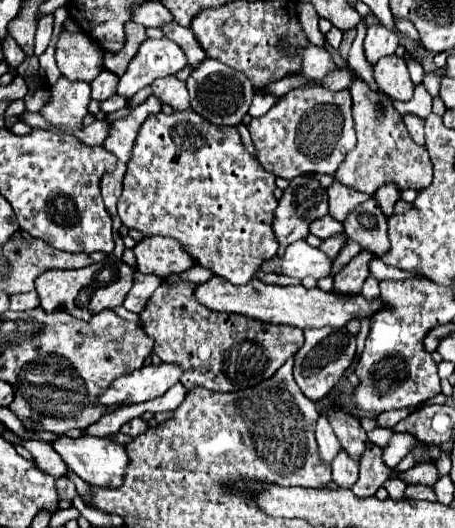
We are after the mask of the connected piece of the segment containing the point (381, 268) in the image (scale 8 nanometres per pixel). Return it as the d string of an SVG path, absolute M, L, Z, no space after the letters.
M380 259L372 261L370 273L372 273L378 281L384 281L384 279L400 281L400 279L414 279L414 277L418 277L416 273L408 273L408 271L402 271L402 269L396 269L396 267L388 267L388 265L384 265Z

